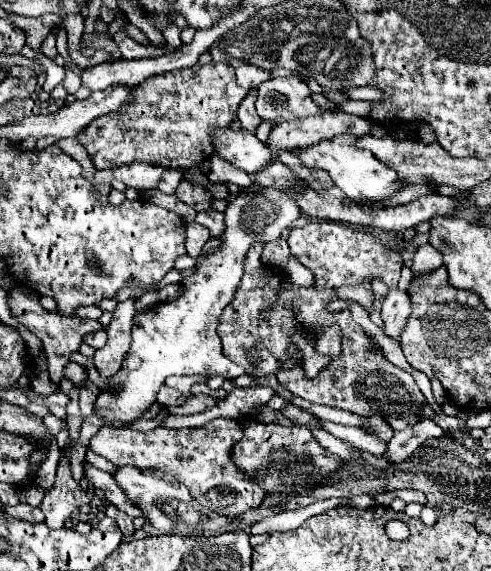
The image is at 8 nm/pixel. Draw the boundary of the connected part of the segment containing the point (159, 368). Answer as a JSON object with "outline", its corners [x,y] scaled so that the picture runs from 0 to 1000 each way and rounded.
{"outline":[[[521,329],[521,336],[501,347],[481,347],[481,357],[464,357],[456,378],[460,406],[448,413],[448,438],[424,448],[391,483],[371,490],[375,515],[346,532],[318,532],[273,553],[269,606],[253,623],[248,644],[224,662],[224,673],[196,701],[196,729],[208,736],[208,746],[257,750],[273,736],[285,736],[318,704],[318,690],[334,665],[350,655],[415,655],[452,662],[485,662],[497,655],[489,641],[452,620],[448,588],[440,581],[444,553],[477,525],[505,434],[525,420],[566,420],[574,406],[615,378],[615,368],[587,340],[562,329]]]}

